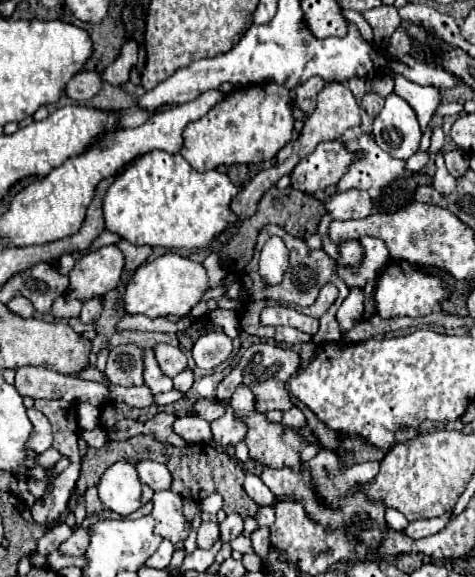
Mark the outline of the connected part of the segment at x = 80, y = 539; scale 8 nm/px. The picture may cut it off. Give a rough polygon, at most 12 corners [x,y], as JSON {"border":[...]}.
{"border":[[78,528],[60,544],[64,556],[84,556],[90,540],[84,528]]}

